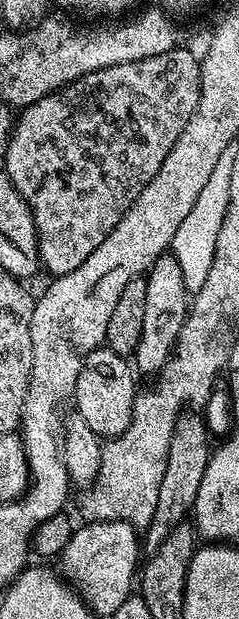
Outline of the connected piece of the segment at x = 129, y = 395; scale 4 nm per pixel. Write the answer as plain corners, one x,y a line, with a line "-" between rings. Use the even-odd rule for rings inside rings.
108,347
96,349
91,351
91,355
87,355
73,392
73,401
77,405
76,416
81,417
97,437
112,439
121,437
123,431
127,431
133,418
133,404
139,392
138,386
133,386
133,377
135,378
134,366

